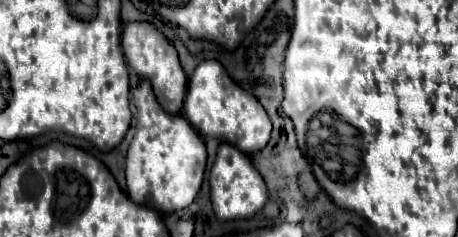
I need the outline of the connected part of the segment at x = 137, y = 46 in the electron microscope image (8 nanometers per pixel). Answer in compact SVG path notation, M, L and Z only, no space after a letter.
M132 21L124 25L124 33L122 33L122 49L126 55L128 65L140 75L150 79L154 95L158 99L158 103L164 107L166 113L180 113L182 111L182 103L184 103L184 95L186 95L186 73L180 65L178 53L172 47L172 43L164 37L162 31L158 31L152 23L146 21Z

